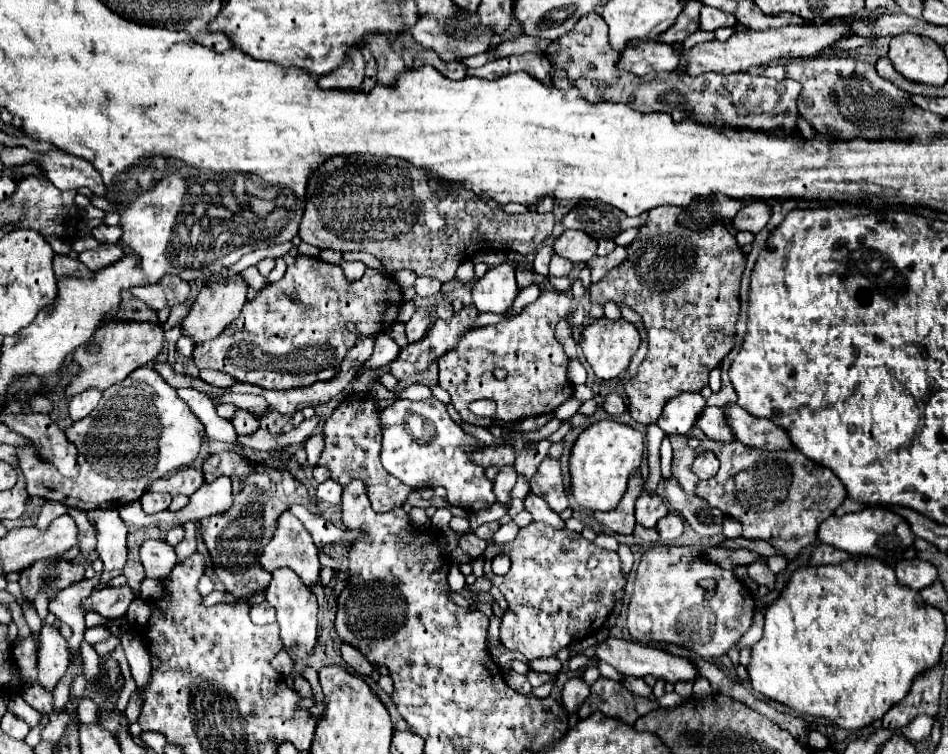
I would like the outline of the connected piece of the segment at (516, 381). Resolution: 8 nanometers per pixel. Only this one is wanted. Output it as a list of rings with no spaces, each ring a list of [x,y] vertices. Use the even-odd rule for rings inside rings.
[[[542,291],[520,315],[488,327],[488,335],[466,333],[454,349],[438,359],[440,387],[450,393],[452,405],[462,415],[462,421],[482,427],[492,425],[490,417],[478,417],[468,409],[478,399],[492,399],[496,403],[496,419],[522,421],[536,415],[550,415],[574,395],[574,385],[566,377],[570,359],[554,335],[556,323],[570,315],[570,311],[572,299],[566,293]],[[496,367],[504,367],[508,377],[498,381],[494,377]]]

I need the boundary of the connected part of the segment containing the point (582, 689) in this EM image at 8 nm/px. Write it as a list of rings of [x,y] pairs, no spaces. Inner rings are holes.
[[[570,679],[566,685],[564,685],[564,691],[562,691],[562,705],[566,709],[566,713],[576,713],[580,709],[580,705],[586,701],[590,693],[590,687],[580,681],[580,679]]]

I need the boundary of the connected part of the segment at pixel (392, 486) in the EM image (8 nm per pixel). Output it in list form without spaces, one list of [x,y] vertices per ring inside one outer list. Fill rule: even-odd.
[[[360,369],[360,375],[354,381],[348,397],[324,421],[322,435],[326,445],[318,463],[328,467],[332,479],[342,487],[354,479],[364,481],[368,497],[372,501],[372,509],[378,513],[386,513],[392,509],[400,509],[406,503],[412,489],[408,489],[408,485],[386,473],[386,469],[380,465],[380,407],[378,401],[370,395],[370,389],[376,383],[380,383],[378,369]]]

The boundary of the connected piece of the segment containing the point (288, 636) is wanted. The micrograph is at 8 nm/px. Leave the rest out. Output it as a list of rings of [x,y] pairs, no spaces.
[[[289,568],[277,569],[272,573],[272,581],[266,589],[266,601],[276,609],[278,625],[280,625],[280,637],[284,643],[284,649],[290,653],[292,659],[300,659],[308,653],[312,653],[318,637],[318,603],[312,589],[300,581],[300,577]]]

